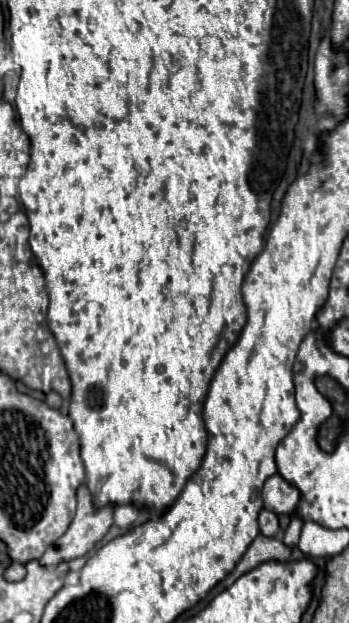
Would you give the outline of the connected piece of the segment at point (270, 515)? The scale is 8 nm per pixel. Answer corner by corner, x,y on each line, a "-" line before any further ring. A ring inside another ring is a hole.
261,509
259,513
259,531
265,537
275,537
279,531
279,523
277,523
277,515
269,509

